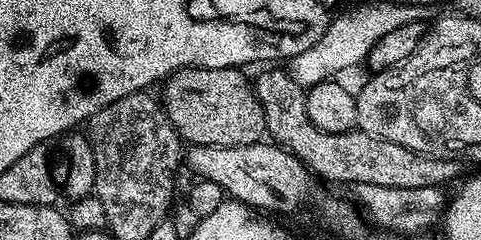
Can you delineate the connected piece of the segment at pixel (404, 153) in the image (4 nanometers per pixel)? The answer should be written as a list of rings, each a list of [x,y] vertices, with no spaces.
[[[284,68],[269,69],[266,73],[259,74],[257,81],[255,77],[252,82],[252,87],[263,107],[268,136],[282,149],[297,156],[314,178],[342,181],[350,187],[445,187],[448,186],[448,181],[456,182],[462,176],[460,160],[411,151],[399,143],[391,143],[387,139],[372,137],[360,131],[328,133],[315,127],[307,115],[306,90],[295,83],[295,79]]]

